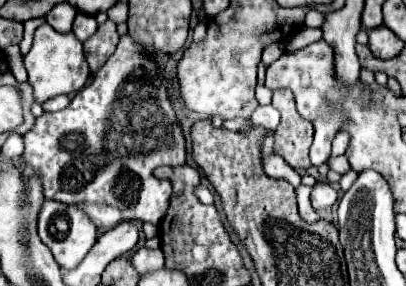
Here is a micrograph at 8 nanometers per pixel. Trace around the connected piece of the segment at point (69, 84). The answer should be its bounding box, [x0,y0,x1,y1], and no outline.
[24,23,90,103]

